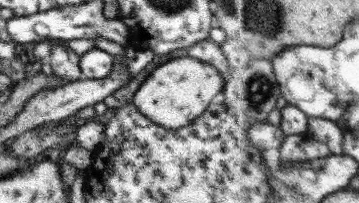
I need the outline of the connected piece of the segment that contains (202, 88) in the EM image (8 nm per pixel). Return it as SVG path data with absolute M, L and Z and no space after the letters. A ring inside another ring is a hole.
M183 56L154 67L157 69L152 67L149 70L151 77L146 77L140 83L130 102L155 125L165 129L185 127L220 97L225 79L208 63Z

